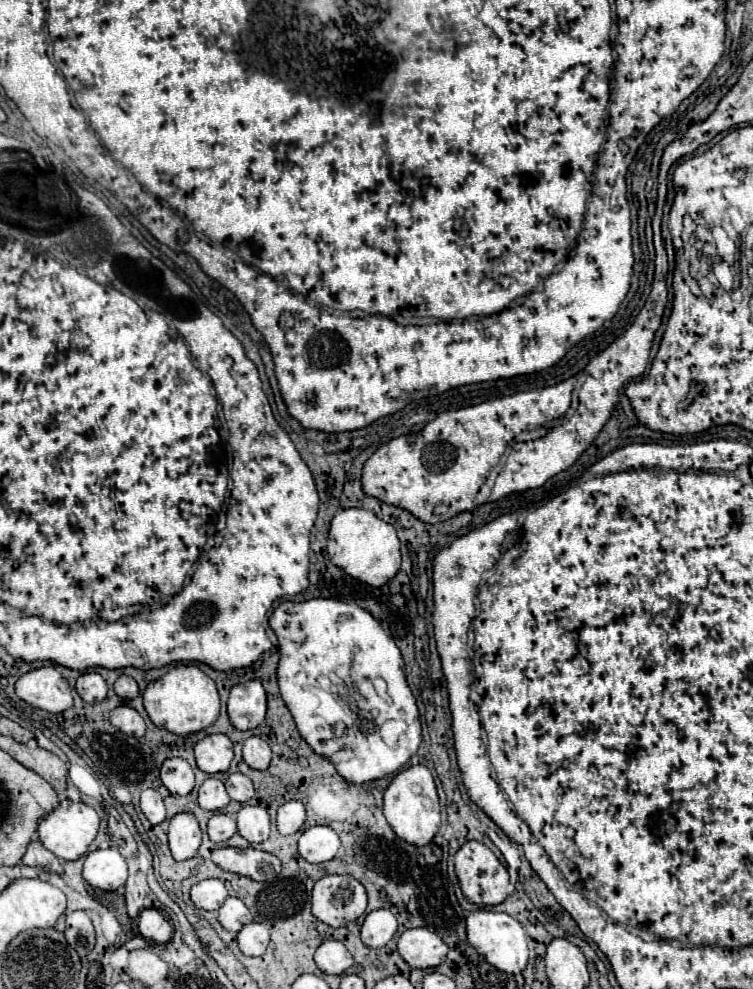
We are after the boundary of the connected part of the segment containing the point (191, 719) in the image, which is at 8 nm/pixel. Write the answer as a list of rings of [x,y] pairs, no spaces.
[[[177,665],[161,679],[147,685],[143,693],[145,709],[157,727],[165,727],[175,735],[189,735],[211,727],[219,717],[219,693],[211,677],[195,665]]]

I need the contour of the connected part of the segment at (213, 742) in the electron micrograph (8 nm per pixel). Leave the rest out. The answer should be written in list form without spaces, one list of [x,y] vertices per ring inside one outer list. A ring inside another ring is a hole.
[[[207,735],[195,745],[197,767],[209,775],[227,771],[233,759],[233,743],[227,735]]]

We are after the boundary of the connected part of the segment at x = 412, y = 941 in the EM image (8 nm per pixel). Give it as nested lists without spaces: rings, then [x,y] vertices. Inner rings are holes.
[[[407,929],[397,941],[401,957],[417,969],[435,969],[447,959],[447,945],[429,929]]]

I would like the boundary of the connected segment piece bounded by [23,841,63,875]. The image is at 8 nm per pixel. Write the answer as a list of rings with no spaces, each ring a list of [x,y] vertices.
[[[31,841],[29,843],[29,853],[23,855],[23,863],[31,865],[31,867],[41,867],[41,869],[45,869],[49,873],[59,873],[59,875],[63,873],[61,861],[51,851],[47,851],[41,845],[41,841]]]

